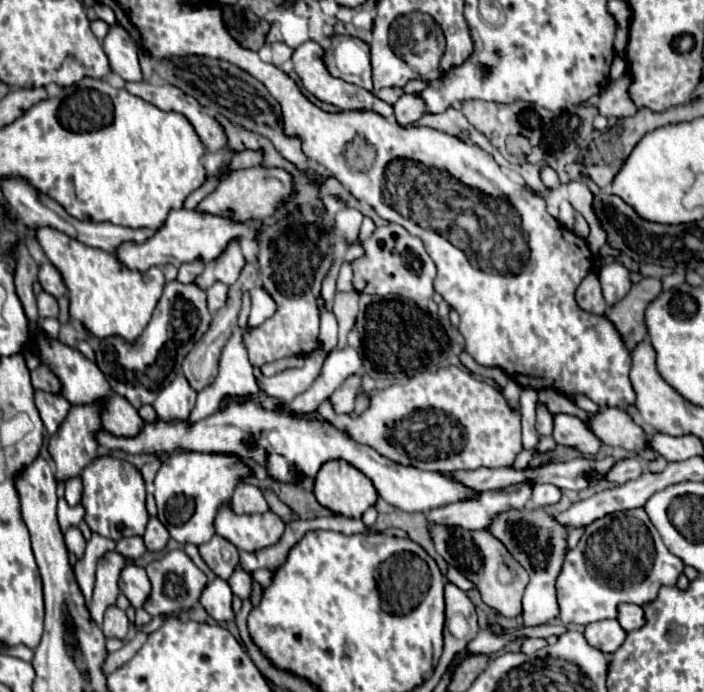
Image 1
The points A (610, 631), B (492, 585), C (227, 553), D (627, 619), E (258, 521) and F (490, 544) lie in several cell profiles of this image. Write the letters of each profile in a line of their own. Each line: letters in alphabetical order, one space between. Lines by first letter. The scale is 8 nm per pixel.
A
B F
C
D
E

